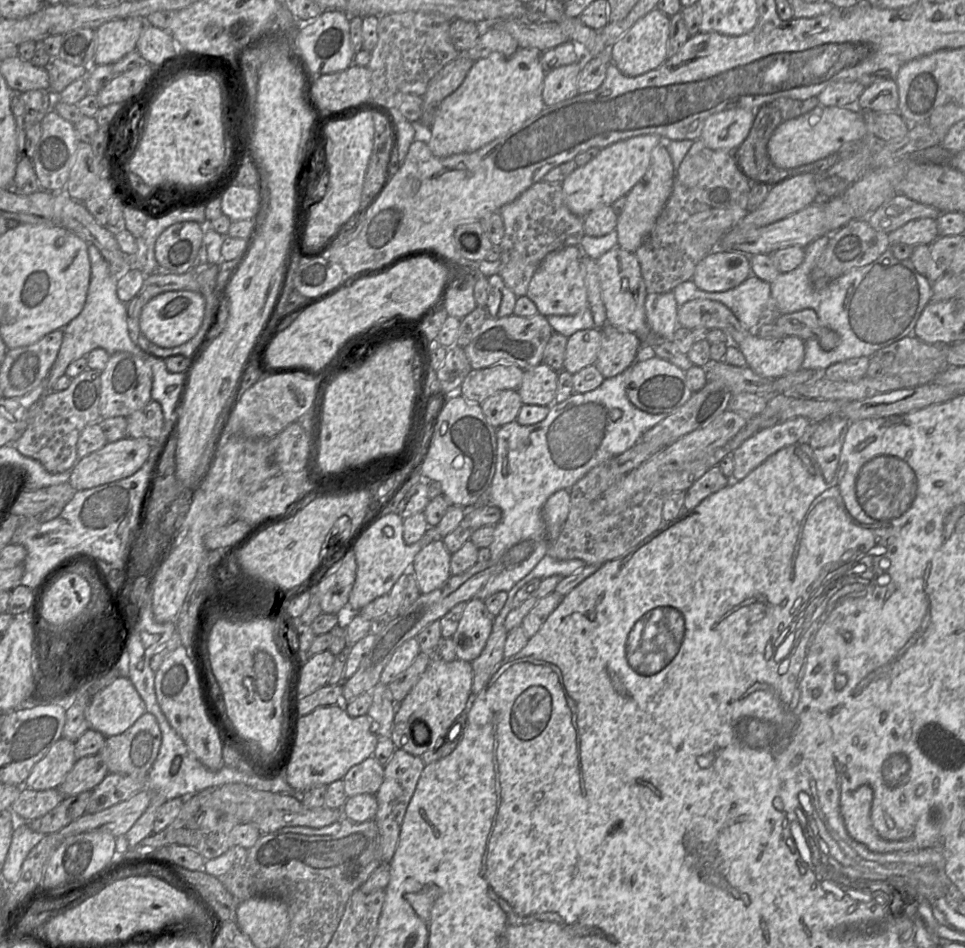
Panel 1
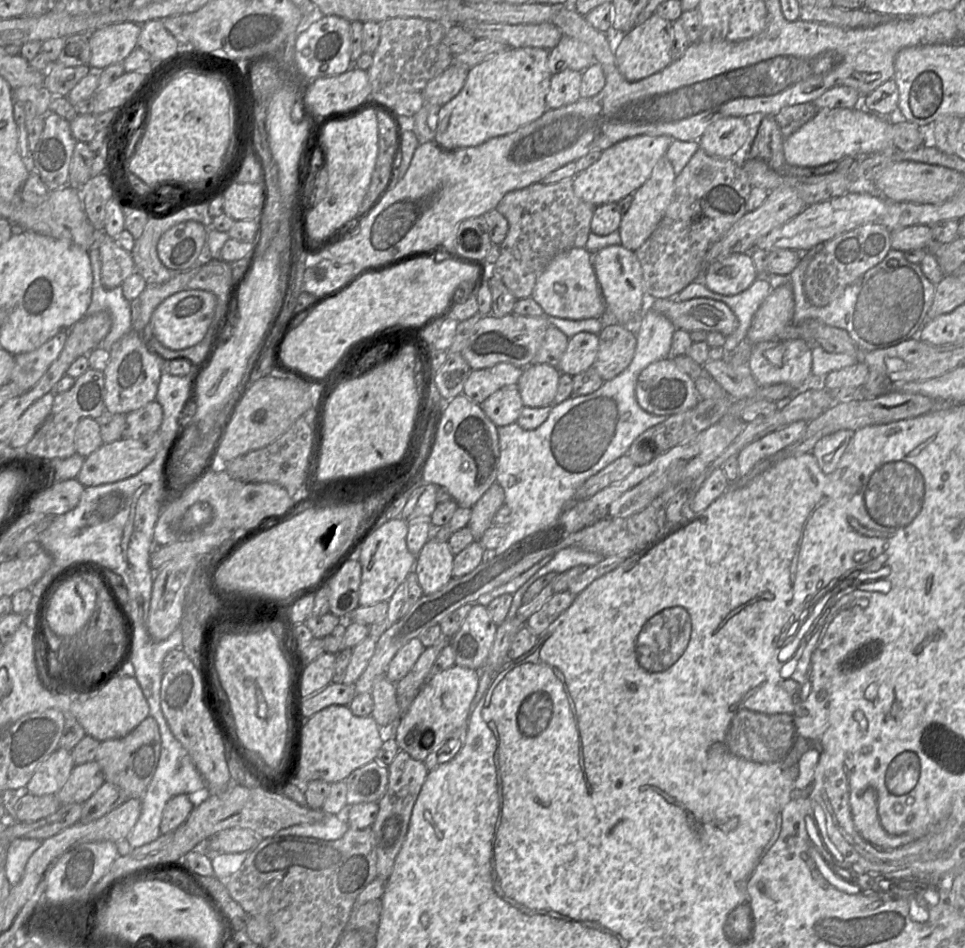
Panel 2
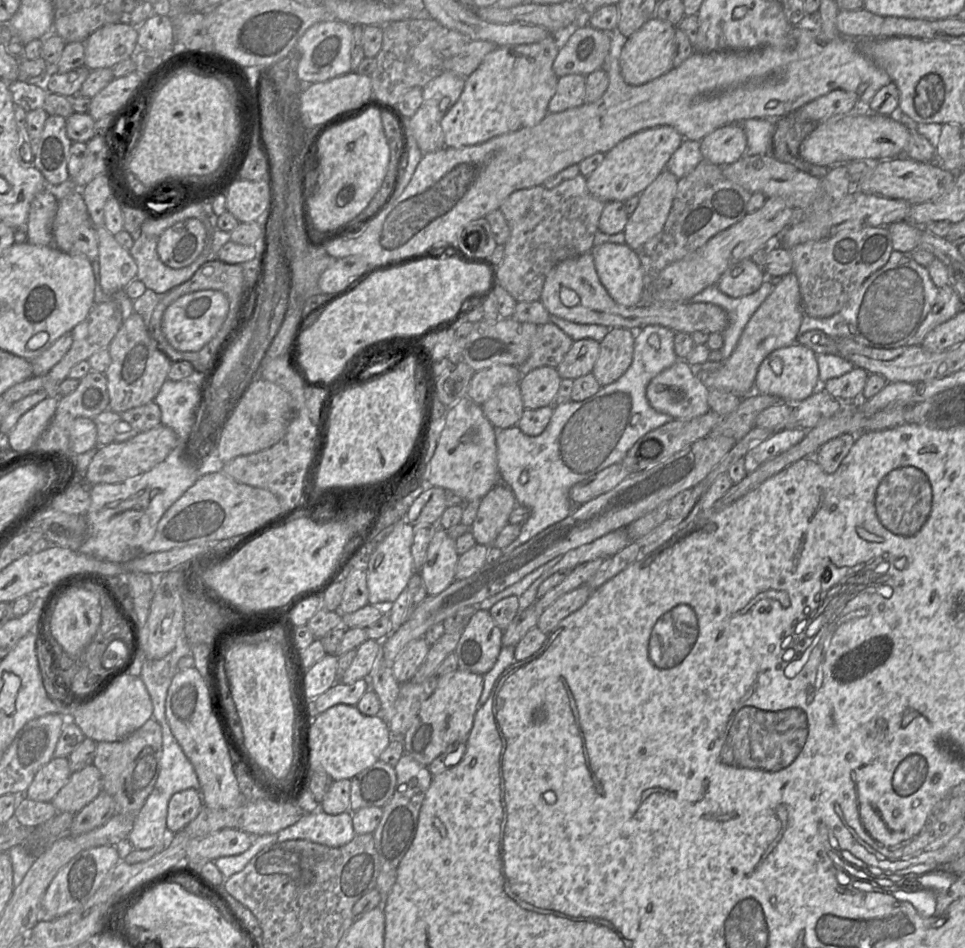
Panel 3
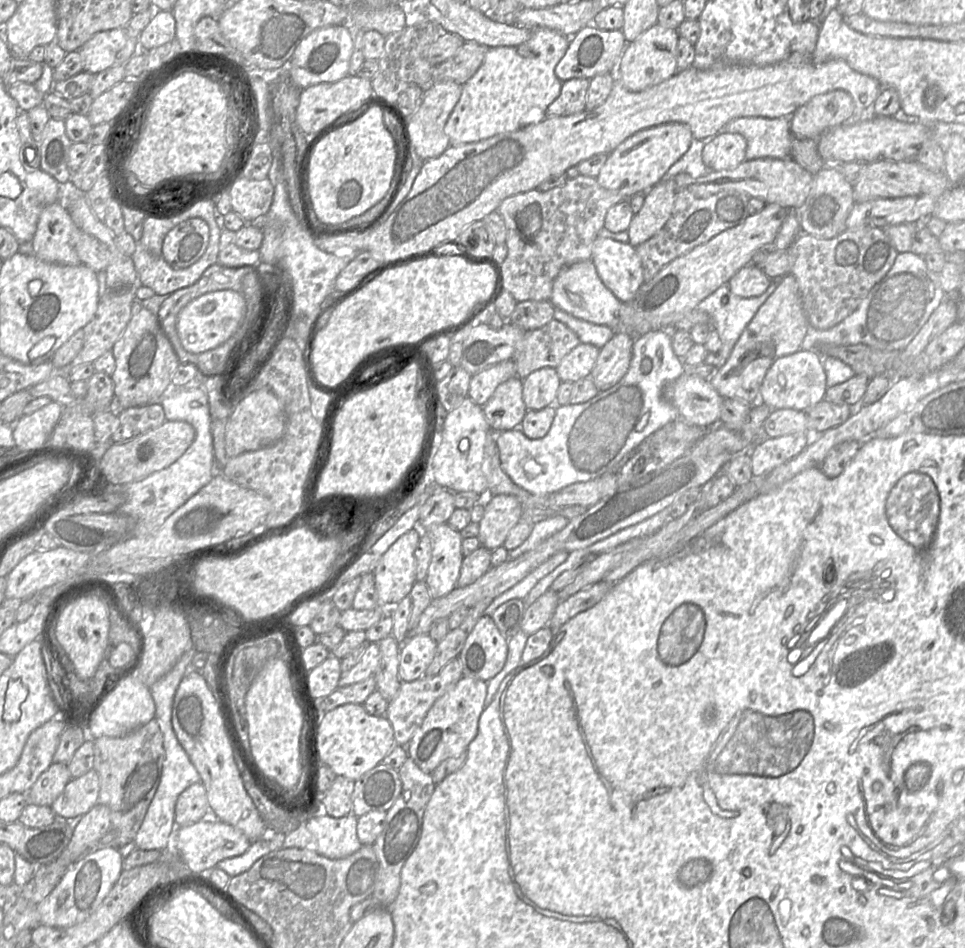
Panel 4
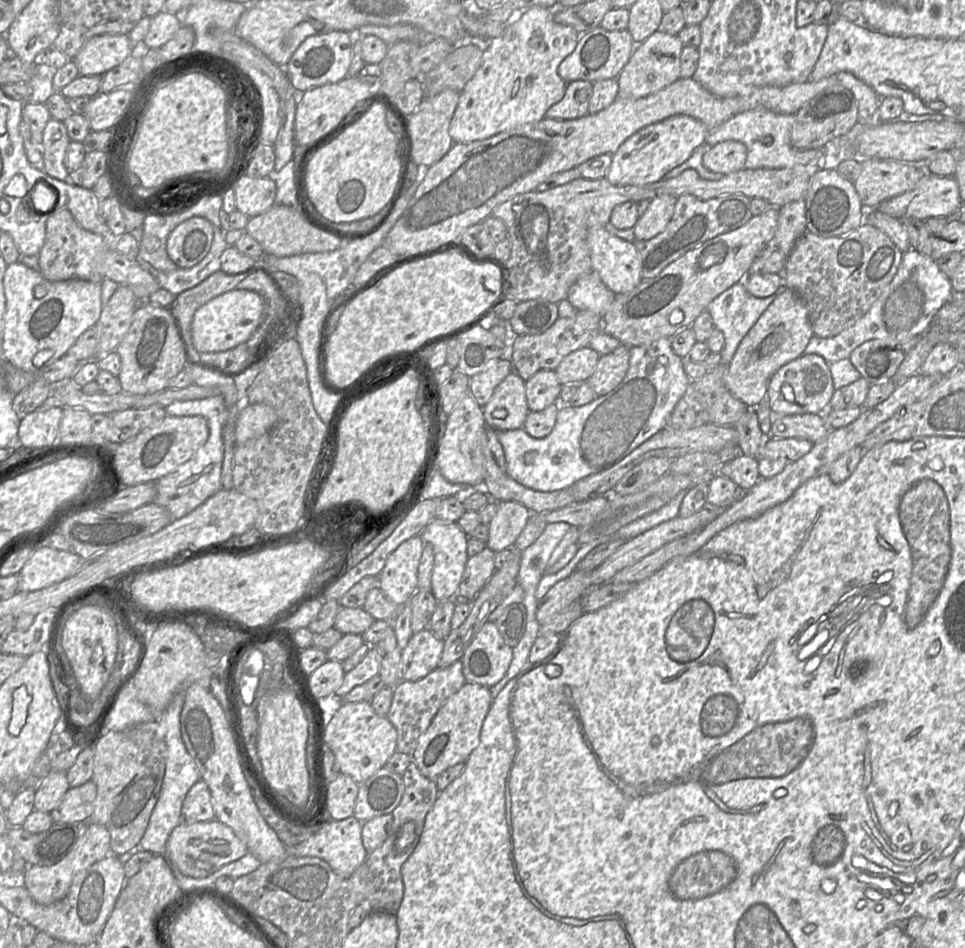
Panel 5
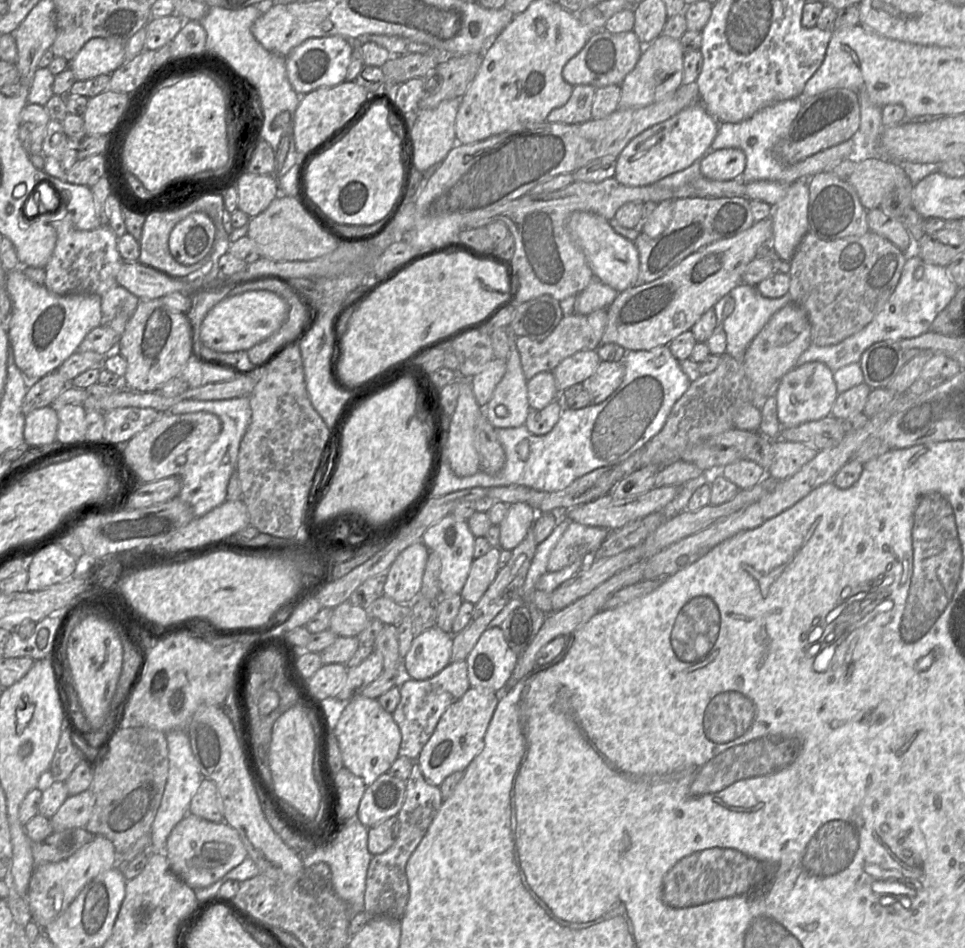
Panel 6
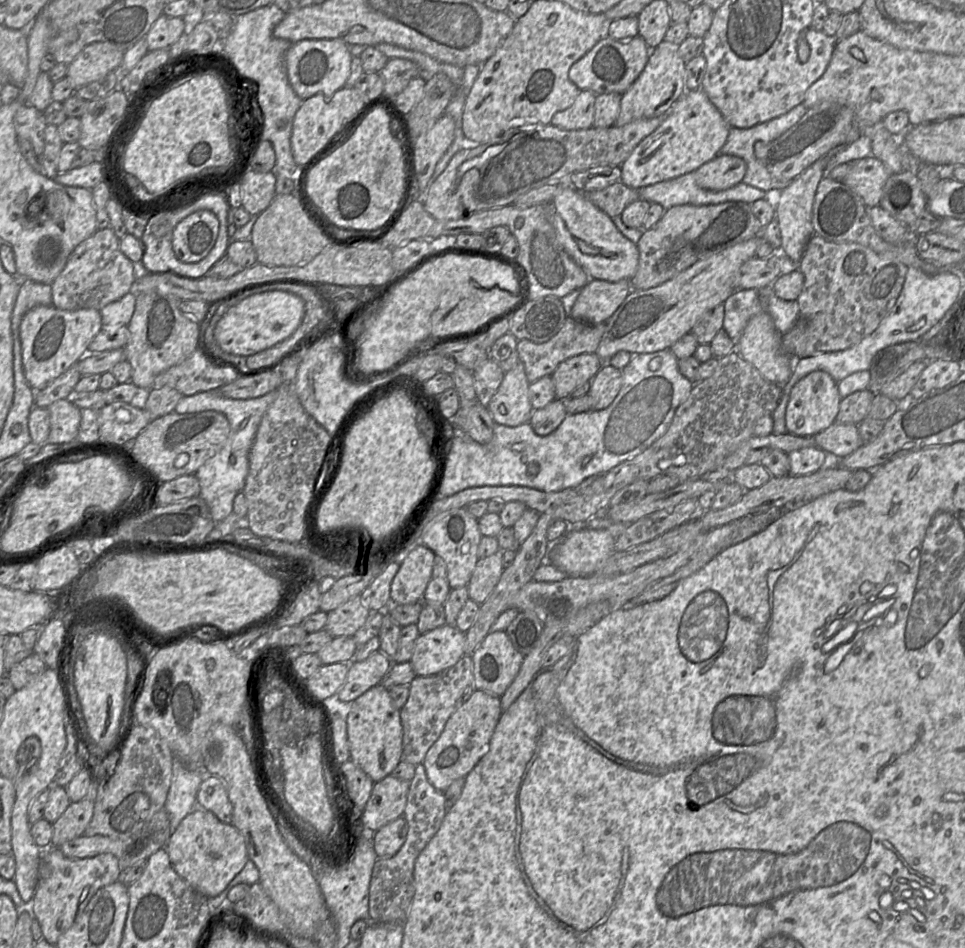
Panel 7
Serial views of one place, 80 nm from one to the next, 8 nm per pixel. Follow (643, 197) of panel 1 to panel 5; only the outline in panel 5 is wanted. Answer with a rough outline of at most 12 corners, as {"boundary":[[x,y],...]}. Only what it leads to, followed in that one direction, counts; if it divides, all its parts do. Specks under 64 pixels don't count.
{"boundary":[[676,199],[650,200],[633,227],[635,239],[650,240],[673,216]]}

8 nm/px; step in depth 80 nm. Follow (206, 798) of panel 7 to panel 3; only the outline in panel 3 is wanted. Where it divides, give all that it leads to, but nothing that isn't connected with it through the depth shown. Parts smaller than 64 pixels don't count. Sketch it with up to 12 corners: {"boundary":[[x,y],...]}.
{"boundary":[[200,791],[175,793],[168,804],[167,828],[177,833],[204,806]]}

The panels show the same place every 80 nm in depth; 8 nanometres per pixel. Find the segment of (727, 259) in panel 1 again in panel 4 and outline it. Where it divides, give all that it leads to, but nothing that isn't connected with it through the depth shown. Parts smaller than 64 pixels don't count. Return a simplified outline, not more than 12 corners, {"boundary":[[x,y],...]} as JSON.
{"boundary":[[752,263],[729,281],[742,298],[763,294],[772,279]]}

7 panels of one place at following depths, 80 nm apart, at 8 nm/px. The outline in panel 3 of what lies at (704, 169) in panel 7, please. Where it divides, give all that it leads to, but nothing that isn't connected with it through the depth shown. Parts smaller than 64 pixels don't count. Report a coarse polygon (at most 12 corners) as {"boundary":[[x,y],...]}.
{"boundary":[[727,124],[700,141],[712,164],[730,165],[745,156],[740,124]]}

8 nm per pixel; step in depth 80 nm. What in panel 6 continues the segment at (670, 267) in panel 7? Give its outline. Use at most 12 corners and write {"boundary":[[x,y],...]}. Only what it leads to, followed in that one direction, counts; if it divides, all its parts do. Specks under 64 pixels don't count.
{"boundary":[[745,196],[675,199],[668,227],[640,233],[638,284],[755,222]]}

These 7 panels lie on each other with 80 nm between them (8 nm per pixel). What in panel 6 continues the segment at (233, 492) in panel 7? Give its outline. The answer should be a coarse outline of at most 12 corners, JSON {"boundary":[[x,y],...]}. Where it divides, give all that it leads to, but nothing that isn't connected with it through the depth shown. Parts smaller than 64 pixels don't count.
{"boundary":[[249,397],[184,400],[168,414],[218,416],[218,439],[181,475],[178,498],[201,517],[227,500]]}

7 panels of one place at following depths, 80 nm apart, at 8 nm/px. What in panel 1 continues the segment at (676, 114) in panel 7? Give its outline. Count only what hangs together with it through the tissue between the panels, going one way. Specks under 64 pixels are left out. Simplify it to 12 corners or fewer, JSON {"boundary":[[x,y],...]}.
{"boundary":[[640,135],[600,150],[562,182],[585,217],[626,196],[663,142]]}

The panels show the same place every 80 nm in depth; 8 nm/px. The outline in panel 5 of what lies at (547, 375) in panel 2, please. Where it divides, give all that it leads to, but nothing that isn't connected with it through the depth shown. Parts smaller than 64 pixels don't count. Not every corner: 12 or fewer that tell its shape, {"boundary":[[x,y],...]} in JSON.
{"boundary":[[553,370],[525,381],[527,405],[541,412],[559,403],[562,384]]}

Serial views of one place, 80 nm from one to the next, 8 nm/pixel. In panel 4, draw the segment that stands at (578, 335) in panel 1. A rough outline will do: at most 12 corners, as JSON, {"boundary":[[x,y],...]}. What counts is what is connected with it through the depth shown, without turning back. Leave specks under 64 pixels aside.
{"boundary":[[580,343],[555,368],[562,382],[590,377],[600,349]]}

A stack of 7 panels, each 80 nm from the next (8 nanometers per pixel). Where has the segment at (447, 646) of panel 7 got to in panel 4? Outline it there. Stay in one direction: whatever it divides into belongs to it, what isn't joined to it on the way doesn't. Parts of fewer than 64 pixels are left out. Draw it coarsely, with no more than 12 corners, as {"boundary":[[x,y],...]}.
{"boundary":[[429,634],[401,645],[401,682],[424,676],[436,652]]}

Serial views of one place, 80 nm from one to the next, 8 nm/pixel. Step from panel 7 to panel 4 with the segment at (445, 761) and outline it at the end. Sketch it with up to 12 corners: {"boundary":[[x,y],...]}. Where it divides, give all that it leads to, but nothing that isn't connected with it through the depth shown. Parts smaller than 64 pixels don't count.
{"boundary":[[463,676],[406,746],[422,771],[467,751],[486,681]]}

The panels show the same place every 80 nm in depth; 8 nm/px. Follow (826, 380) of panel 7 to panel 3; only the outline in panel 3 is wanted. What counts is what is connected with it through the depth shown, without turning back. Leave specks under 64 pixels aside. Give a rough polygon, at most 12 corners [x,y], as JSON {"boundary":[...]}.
{"boundary":[[771,352],[754,392],[795,405],[820,388],[815,352]]}

